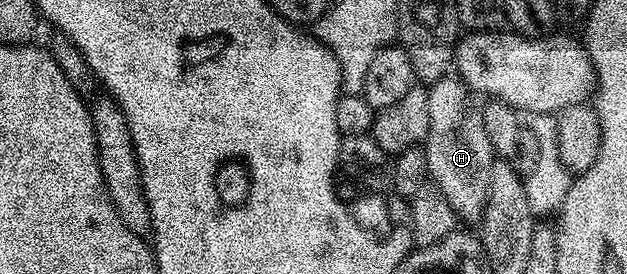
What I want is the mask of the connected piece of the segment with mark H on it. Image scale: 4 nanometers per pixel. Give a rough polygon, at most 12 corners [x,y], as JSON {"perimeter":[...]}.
{"perimeter":[[459,75],[428,88],[435,191],[479,221],[494,153]]}

